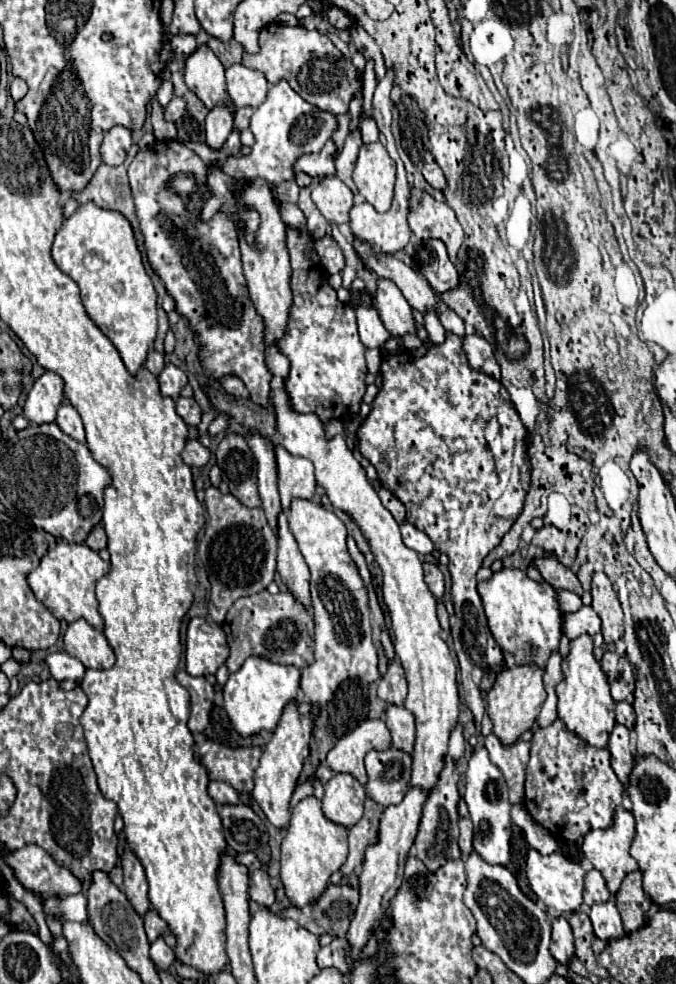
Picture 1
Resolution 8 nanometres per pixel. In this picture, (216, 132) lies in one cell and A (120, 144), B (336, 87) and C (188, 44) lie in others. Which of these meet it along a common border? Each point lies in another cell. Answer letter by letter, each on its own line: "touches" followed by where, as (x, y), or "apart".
A: apart
B: apart
C: apart

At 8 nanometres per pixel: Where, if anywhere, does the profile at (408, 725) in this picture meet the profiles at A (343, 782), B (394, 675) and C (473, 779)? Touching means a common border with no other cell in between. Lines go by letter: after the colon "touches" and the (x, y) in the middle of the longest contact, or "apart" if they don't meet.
A: apart
B: touches (395, 705)
C: apart

